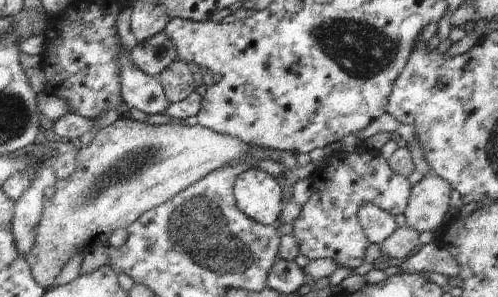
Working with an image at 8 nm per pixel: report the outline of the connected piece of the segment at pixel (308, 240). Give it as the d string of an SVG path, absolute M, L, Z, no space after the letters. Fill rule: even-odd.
M360 150L354 153L339 152L331 157L326 157L316 168L310 178L314 189L314 196L303 206L300 218L295 220L293 234L300 245L301 255L310 260L332 259L339 262L341 267L354 271L358 266L363 266L365 252L371 241L360 223L359 212L361 205L370 202L380 206L392 215L404 214L412 198L412 186L407 177L392 169L387 159L375 156L369 150Z

